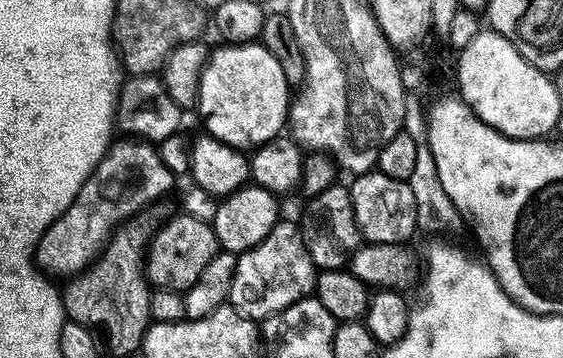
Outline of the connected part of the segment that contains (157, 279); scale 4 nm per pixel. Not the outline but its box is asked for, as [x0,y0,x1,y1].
[146,211,218,289]

